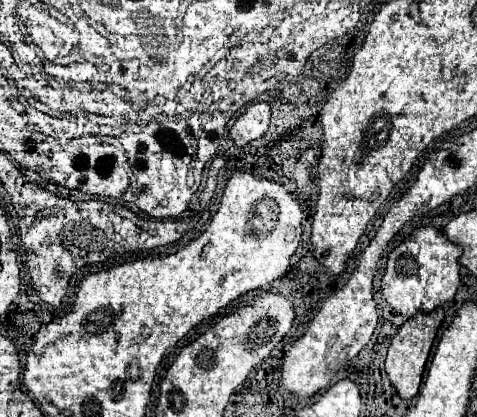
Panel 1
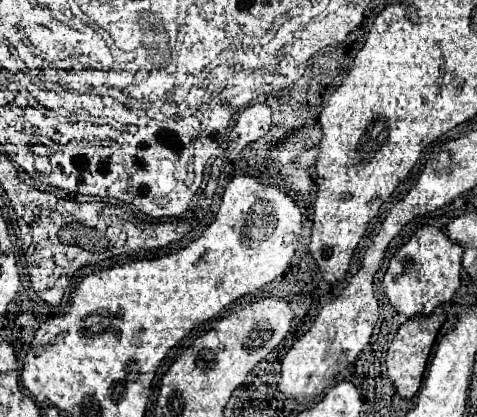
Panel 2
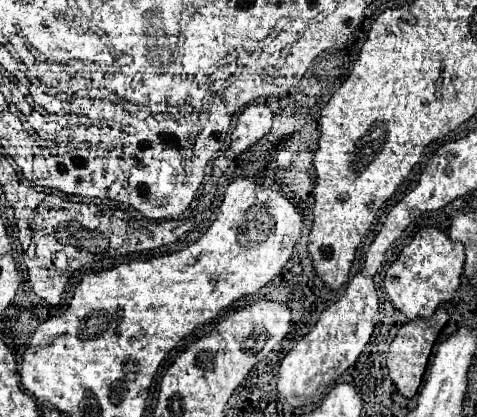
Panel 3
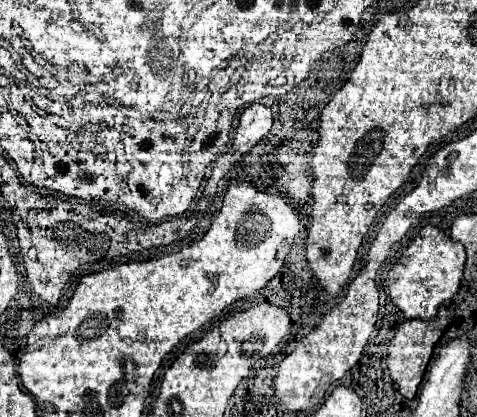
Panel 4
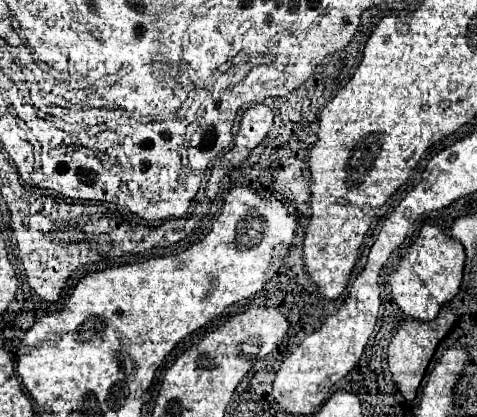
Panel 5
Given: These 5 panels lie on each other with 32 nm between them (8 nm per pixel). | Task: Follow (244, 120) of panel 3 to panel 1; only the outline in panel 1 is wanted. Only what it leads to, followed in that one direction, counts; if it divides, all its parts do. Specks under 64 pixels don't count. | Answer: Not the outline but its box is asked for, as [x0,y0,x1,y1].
[230,102,270,146]

